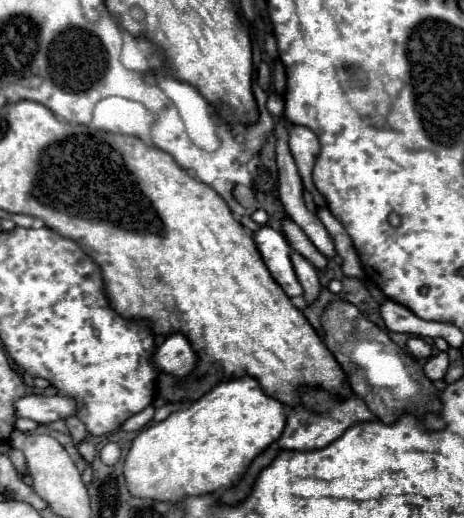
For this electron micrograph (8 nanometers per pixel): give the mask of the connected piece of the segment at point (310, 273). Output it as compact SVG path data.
M298 251L290 253L290 261L294 265L296 277L304 287L304 299L308 303L314 303L318 293L320 293L320 281L318 281L318 271L312 267L310 261L306 261Z

